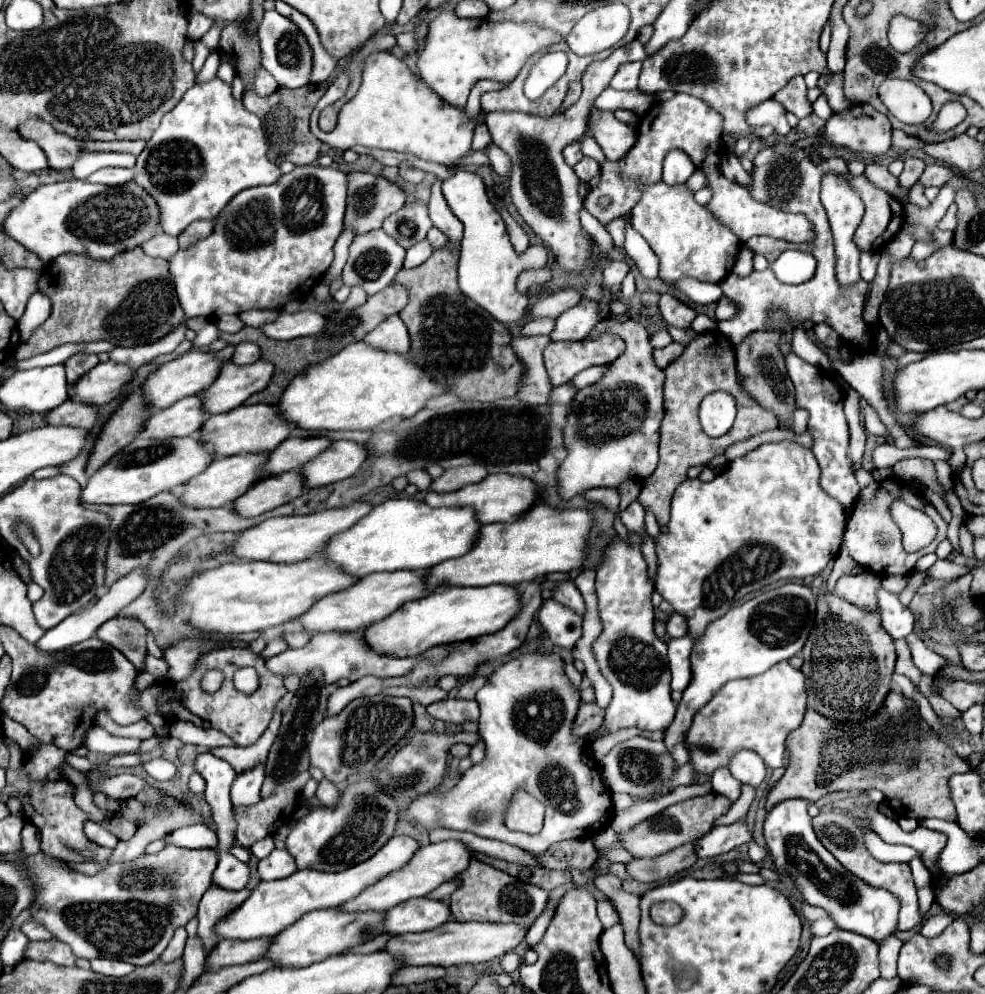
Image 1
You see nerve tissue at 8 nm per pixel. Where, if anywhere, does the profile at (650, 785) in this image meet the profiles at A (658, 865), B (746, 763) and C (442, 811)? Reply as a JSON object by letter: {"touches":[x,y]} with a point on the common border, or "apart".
{"A":"apart","B":"apart","C":{"touches":[602,777]}}

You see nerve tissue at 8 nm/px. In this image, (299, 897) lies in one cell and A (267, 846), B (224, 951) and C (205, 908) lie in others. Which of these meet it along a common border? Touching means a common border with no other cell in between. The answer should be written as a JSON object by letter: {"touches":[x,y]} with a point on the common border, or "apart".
{"A":"apart","B":{"touches":[244,939]},"C":{"touches":[229,914]}}

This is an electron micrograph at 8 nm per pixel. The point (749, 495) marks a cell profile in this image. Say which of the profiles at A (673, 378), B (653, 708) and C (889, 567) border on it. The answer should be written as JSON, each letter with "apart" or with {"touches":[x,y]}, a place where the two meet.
{"A":{"touches":[672,497]},"B":{"touches":[668,666]},"C":{"touches":[844,531]}}

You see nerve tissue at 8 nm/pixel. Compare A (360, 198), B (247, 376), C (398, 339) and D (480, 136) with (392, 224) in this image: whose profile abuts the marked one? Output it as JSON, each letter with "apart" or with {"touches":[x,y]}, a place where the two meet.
{"A":{"touches":[391,215]},"B":"apart","C":"apart","D":"apart"}

